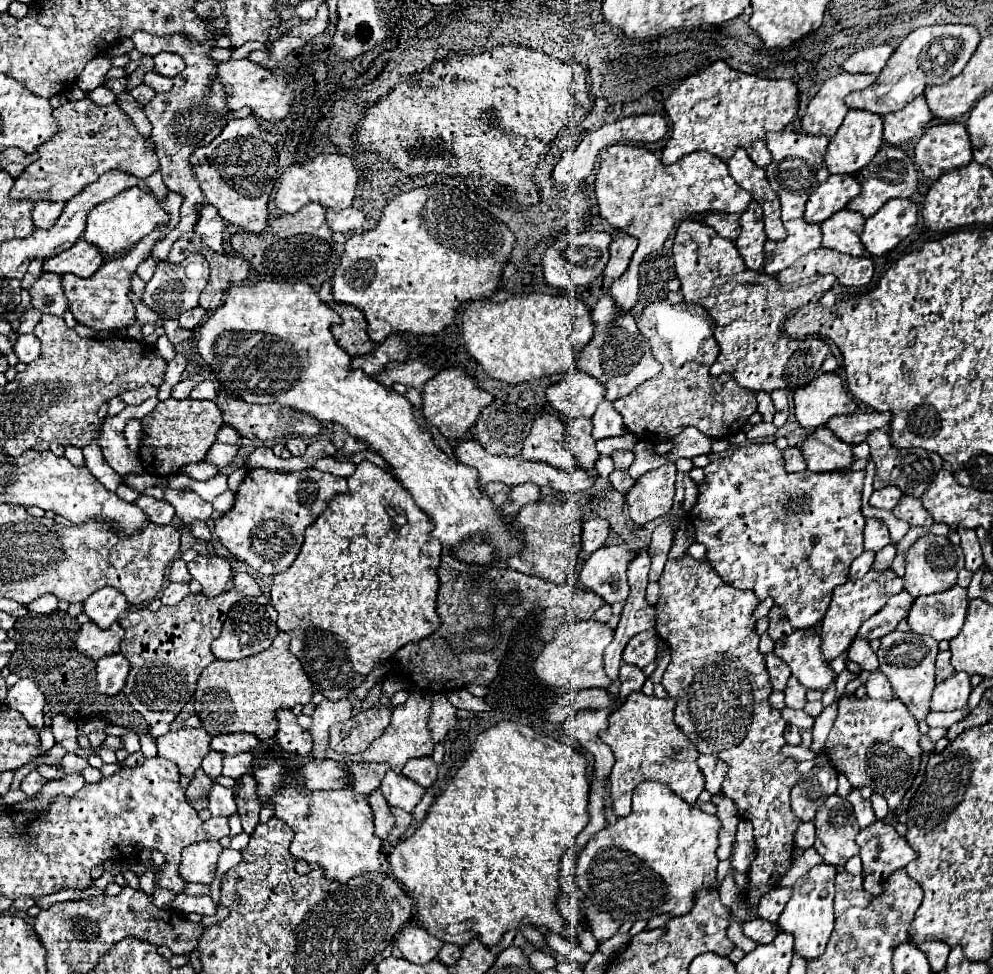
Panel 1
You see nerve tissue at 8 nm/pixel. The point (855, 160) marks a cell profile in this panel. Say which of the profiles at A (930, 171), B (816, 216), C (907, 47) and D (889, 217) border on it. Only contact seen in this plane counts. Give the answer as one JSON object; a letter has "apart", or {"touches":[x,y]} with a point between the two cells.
{"A":"apart","B":{"touches":[842,174]},"C":{"touches":[866,110]},"D":"apart"}

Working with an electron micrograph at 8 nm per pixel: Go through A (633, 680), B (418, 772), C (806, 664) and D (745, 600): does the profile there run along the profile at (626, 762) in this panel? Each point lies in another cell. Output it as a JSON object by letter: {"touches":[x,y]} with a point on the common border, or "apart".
{"A":{"touches":[627,696]},"B":"apart","C":"apart","D":{"touches":[679,725]}}

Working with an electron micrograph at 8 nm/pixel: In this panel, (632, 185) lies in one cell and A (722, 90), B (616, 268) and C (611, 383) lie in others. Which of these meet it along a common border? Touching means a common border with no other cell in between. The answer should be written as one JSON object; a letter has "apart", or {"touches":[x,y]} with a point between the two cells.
{"A":{"touches":[689,154]},"B":{"touches":[633,253]},"C":{"touches":[616,302]}}

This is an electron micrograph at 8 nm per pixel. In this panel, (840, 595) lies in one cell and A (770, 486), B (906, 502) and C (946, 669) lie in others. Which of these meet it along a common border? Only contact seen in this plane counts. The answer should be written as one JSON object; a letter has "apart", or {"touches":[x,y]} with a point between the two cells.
{"A":{"touches":[830,600]},"B":"apart","C":"apart"}

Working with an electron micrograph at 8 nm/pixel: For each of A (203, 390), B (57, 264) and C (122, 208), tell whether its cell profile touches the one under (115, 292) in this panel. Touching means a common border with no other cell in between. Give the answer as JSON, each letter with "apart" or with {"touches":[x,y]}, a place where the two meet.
{"A":"apart","B":{"touches":[82,276]},"C":{"touches":[149,233]}}

